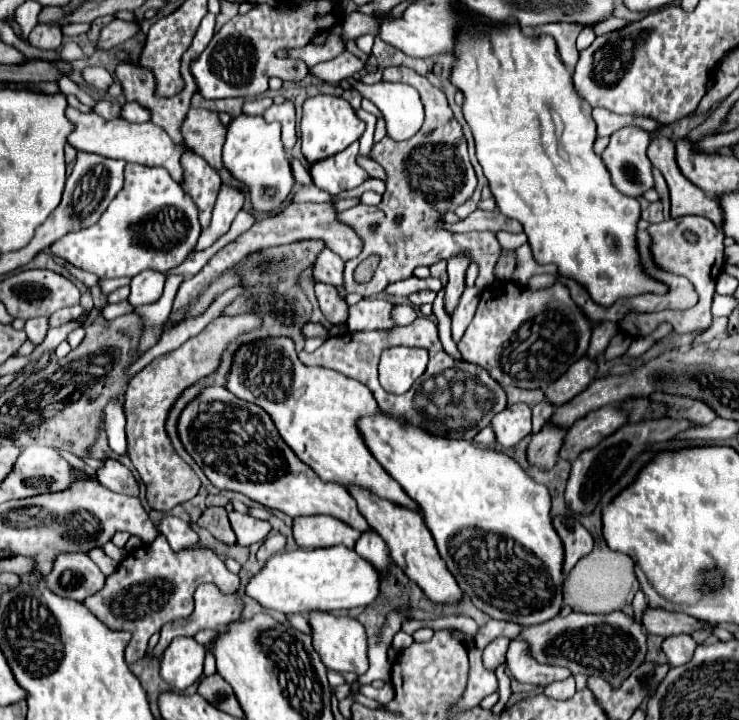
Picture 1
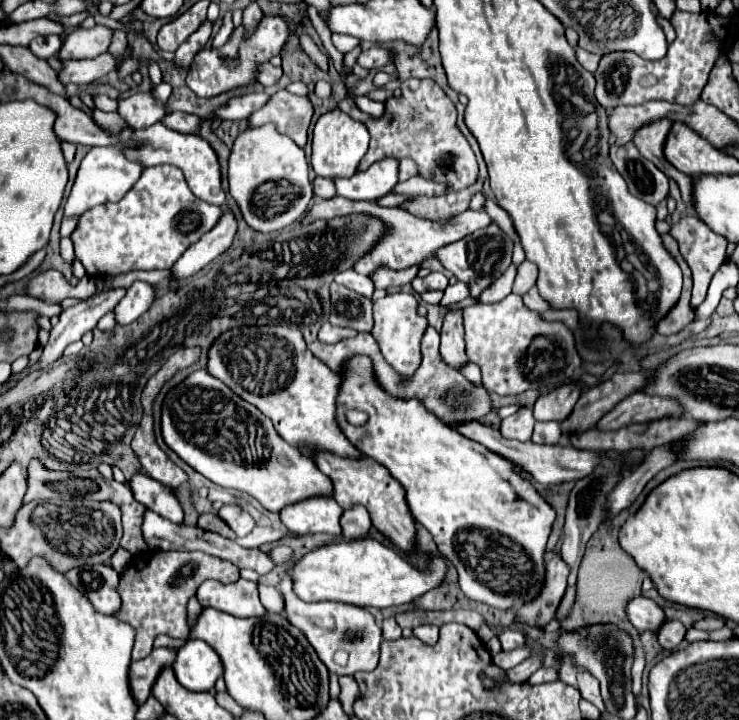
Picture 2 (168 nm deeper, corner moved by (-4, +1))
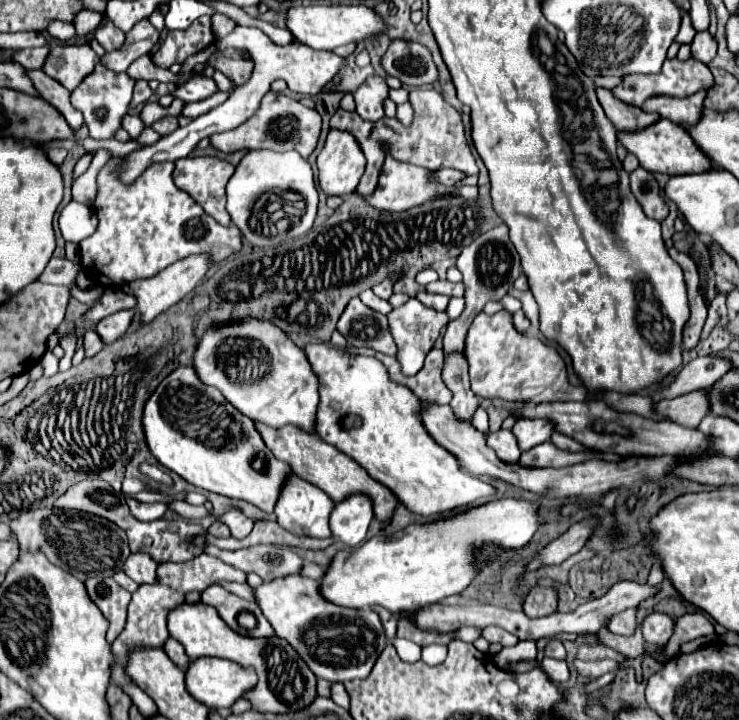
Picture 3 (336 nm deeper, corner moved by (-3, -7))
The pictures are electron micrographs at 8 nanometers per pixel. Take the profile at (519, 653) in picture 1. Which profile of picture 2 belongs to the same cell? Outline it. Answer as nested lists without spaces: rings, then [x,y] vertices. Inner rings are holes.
[[[505,629],[501,635],[501,645],[503,645],[503,651],[513,651],[513,649],[519,649],[525,645],[525,635],[521,631],[511,631],[511,629]]]

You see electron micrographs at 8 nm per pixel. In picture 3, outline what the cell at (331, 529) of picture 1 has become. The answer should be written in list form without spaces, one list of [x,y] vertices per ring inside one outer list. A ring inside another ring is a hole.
[[[292,473],[286,479],[286,483],[282,485],[282,491],[280,491],[274,513],[278,517],[278,523],[286,531],[290,531],[294,535],[308,535],[308,537],[326,539],[326,537],[332,537],[332,533],[328,529],[328,517],[330,517],[332,509],[334,509],[334,501],[322,489],[318,489],[316,485],[300,479],[298,475]]]

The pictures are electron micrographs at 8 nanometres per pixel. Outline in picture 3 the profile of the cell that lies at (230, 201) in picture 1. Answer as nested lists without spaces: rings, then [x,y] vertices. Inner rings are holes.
[[[206,255],[200,257],[186,257],[182,261],[176,261],[174,265],[166,267],[162,273],[158,273],[156,277],[150,279],[138,279],[132,281],[130,285],[124,285],[122,289],[130,295],[134,295],[138,299],[138,313],[140,313],[140,323],[150,323],[156,315],[160,315],[162,311],[170,309],[174,303],[178,303],[186,293],[190,293],[198,281],[206,275],[206,271],[210,269],[210,261],[206,261]]]

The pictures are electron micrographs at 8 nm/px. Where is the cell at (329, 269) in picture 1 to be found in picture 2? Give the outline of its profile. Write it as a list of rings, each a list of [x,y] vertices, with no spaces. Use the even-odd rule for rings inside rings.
[[[353,269],[343,271],[343,273],[337,273],[335,275],[335,283],[341,283],[347,289],[351,289],[351,291],[363,295],[363,297],[371,297],[373,295],[373,283],[371,283],[371,279],[365,277],[365,275],[355,273]]]

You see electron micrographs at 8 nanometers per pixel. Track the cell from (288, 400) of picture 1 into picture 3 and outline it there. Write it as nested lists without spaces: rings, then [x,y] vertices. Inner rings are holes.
[[[238,321],[238,325],[206,329],[196,345],[194,369],[202,383],[220,389],[240,413],[274,429],[292,423],[304,431],[314,431],[318,377],[310,371],[304,351],[274,323]]]

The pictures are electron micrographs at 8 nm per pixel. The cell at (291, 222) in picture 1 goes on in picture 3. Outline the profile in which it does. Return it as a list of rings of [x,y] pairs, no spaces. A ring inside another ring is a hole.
[[[390,277],[390,279],[386,279],[386,281],[382,281],[382,283],[375,285],[372,288],[372,291],[374,291],[378,297],[382,297],[382,299],[388,300],[388,297],[393,294],[393,286],[394,277]]]

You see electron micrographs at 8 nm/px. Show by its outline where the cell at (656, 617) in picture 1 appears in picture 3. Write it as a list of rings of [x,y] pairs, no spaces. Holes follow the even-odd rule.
[[[626,609],[622,613],[616,613],[606,621],[606,629],[616,635],[628,635],[628,629],[636,629],[636,609]]]

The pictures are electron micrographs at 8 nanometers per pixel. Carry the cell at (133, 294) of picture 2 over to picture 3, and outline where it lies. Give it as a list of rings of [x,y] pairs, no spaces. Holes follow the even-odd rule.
[[[126,309],[126,311],[118,311],[118,313],[114,313],[114,315],[104,317],[102,321],[98,321],[96,333],[100,335],[102,343],[108,345],[108,343],[116,341],[122,333],[126,333],[126,329],[130,327],[132,315],[134,315],[134,309]]]

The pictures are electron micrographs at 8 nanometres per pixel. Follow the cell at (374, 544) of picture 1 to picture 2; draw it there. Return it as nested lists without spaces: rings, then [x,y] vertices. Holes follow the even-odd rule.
[[[357,505],[357,507],[349,509],[349,511],[345,511],[341,527],[343,527],[343,537],[345,539],[365,537],[369,533],[369,529],[371,529],[371,519],[369,519],[367,509]]]

